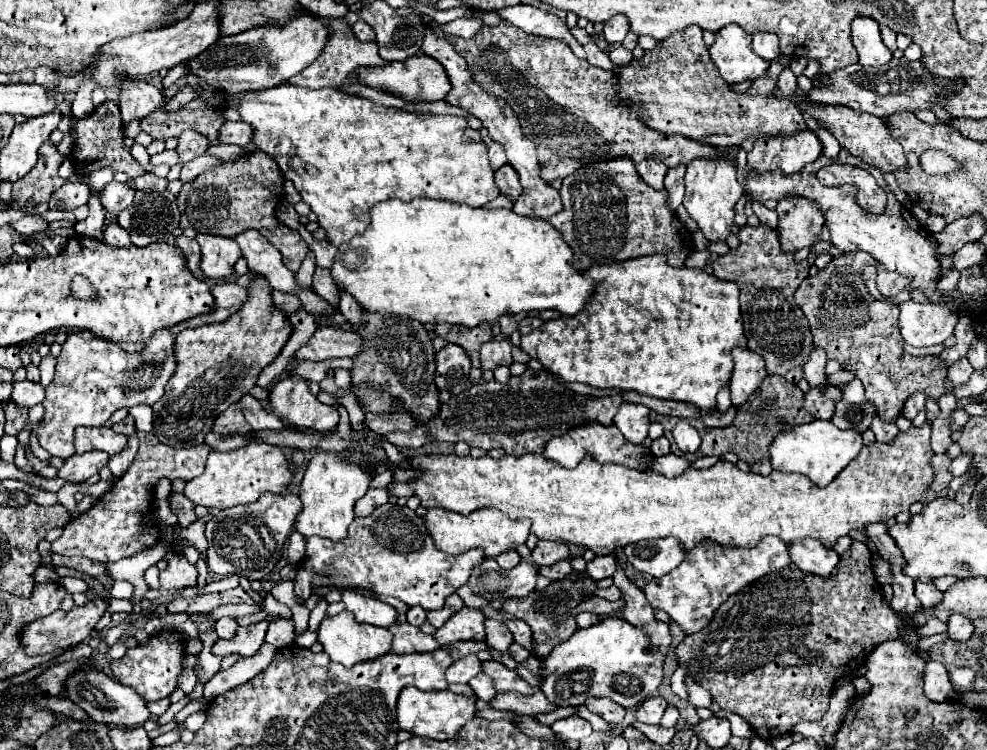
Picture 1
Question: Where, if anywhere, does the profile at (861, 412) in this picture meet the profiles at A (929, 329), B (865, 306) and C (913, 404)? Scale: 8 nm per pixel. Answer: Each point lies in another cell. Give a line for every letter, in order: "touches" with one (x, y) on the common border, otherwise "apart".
A: apart
B: touches (866, 396)
C: apart

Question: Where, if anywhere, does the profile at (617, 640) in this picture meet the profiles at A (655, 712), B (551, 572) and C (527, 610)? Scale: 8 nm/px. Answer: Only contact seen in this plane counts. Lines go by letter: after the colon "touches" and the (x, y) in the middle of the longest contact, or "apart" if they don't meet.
A: touches (645, 700)
B: apart
C: touches (557, 644)

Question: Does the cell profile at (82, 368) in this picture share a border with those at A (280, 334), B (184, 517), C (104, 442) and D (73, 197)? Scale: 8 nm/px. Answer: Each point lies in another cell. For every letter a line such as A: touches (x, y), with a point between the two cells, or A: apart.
A: touches (171, 375)
B: apart
C: touches (85, 426)
D: apart

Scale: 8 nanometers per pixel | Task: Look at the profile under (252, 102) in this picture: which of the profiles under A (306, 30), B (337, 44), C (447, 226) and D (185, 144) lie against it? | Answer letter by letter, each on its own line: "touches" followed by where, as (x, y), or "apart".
A: touches (266, 89)
B: touches (313, 88)
C: touches (407, 201)
D: apart

